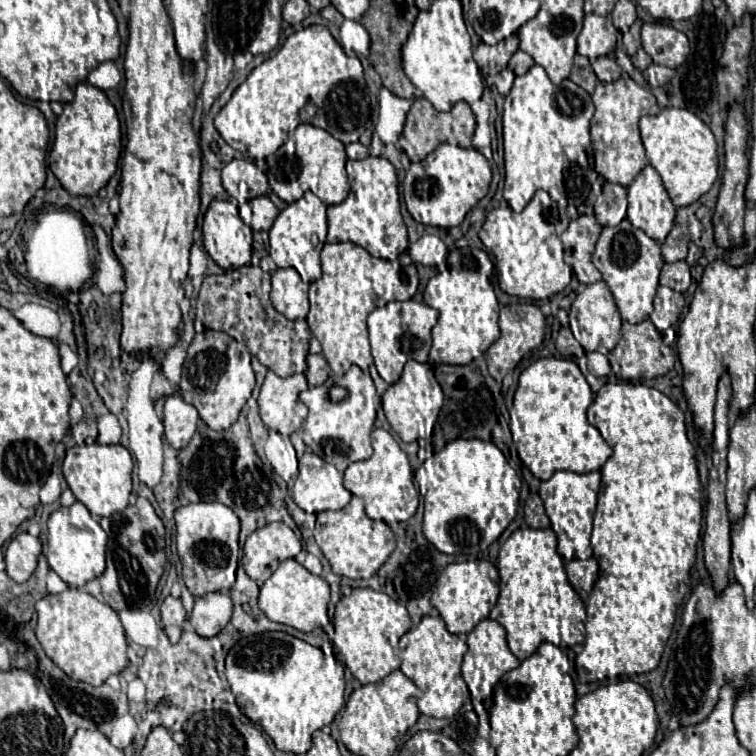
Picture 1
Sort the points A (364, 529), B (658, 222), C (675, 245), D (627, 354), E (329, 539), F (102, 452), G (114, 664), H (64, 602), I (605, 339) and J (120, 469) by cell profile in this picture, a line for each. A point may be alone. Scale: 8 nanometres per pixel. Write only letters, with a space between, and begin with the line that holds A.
A E
B
C
D
F J
G H
I

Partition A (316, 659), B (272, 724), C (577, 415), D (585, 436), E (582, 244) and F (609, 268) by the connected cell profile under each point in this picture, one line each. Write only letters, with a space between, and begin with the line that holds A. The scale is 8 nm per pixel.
A B
C D
E
F

